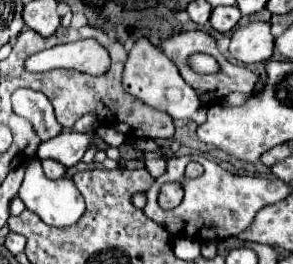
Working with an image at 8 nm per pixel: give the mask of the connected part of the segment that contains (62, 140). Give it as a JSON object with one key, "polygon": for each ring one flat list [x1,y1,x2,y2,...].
{"polygon":[[63,131,63,133,59,133,59,137,53,137,51,141,41,143,37,157,39,159,53,159,65,167,73,167,81,161,83,153,89,149,91,143,97,143,97,147,107,147,93,131,89,131,89,133]]}

